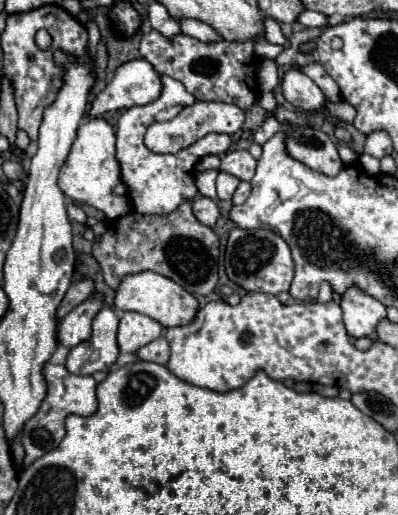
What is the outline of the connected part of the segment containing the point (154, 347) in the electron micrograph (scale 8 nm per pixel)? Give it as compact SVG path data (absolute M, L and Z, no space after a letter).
M160 336L160 338L156 338L154 342L150 342L150 344L142 346L136 354L138 354L138 358L142 358L142 360L146 360L146 362L166 364L166 362L168 362L168 358L170 358L170 346L168 346L166 338L164 338L164 336Z

